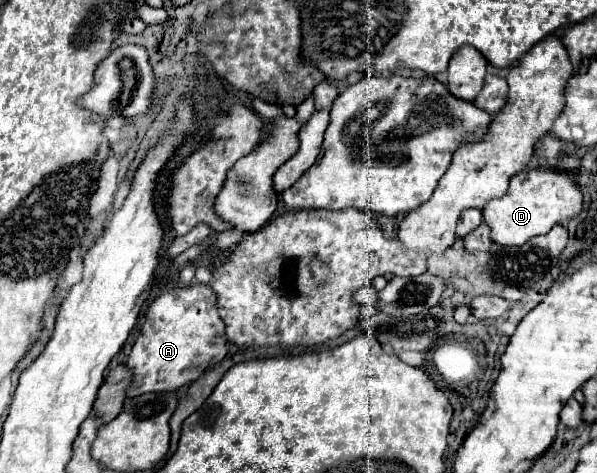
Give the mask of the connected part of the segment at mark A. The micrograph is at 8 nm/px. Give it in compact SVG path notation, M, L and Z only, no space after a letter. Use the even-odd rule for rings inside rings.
M207 286L165 290L149 304L141 334L127 358L125 366L133 370L133 382L127 388L127 396L135 398L147 392L175 392L181 386L193 384L209 366L221 362L225 354L225 322L217 314L215 294Z

